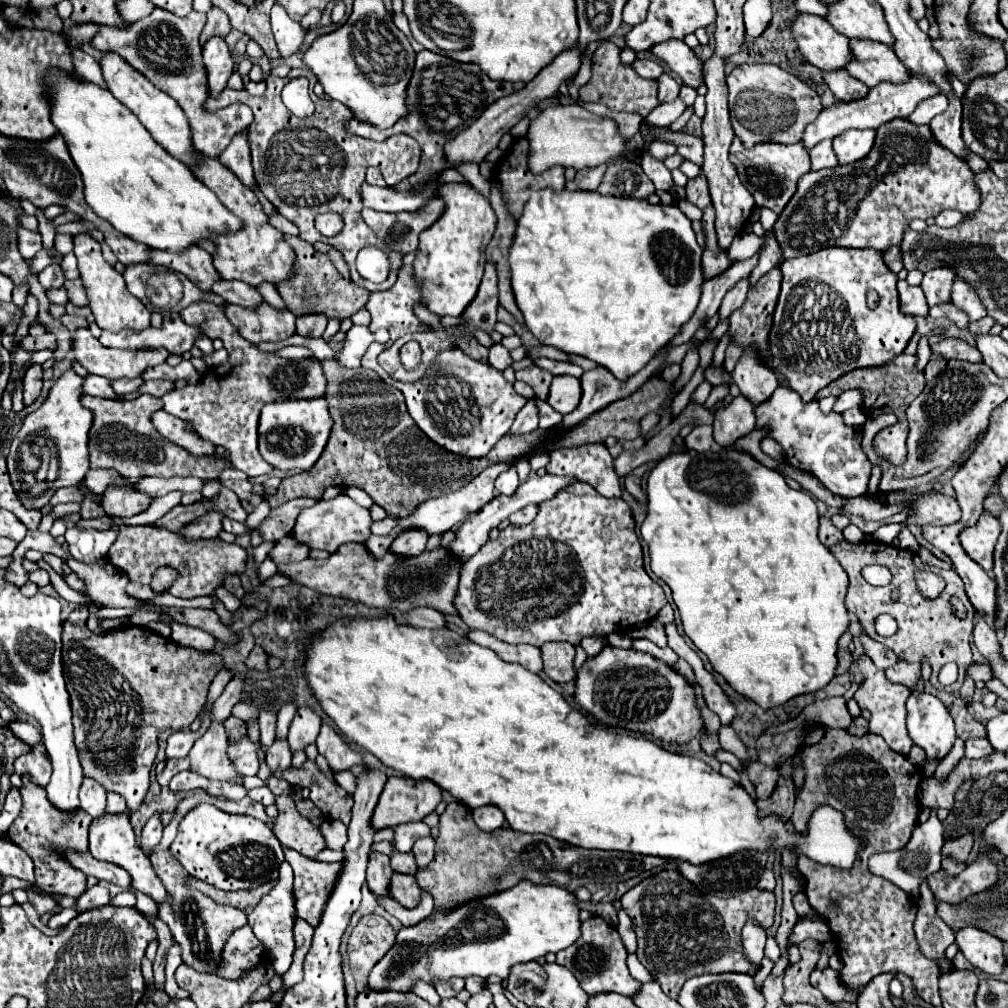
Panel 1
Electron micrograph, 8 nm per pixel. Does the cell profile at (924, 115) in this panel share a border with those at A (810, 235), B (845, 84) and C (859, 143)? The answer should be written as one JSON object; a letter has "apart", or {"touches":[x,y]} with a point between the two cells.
{"A":{"touches":[916,123]},"B":"apart","C":"apart"}

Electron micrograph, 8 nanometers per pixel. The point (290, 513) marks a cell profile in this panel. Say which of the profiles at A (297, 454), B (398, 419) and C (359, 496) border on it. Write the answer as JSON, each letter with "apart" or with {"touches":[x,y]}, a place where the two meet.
{"A":"apart","B":{"touches":[296,497]},"C":"apart"}

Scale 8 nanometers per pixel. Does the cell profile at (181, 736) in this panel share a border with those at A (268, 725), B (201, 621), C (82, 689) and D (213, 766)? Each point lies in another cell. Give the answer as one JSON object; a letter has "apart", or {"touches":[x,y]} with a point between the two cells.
{"A":"apart","B":"apart","C":{"touches":[178,729]},"D":{"touches":[192,745]}}

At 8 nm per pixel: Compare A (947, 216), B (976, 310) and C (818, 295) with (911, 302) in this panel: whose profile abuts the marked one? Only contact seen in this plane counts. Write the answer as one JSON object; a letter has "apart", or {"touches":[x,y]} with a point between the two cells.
{"A":"apart","B":"apart","C":{"touches":[899,303]}}

